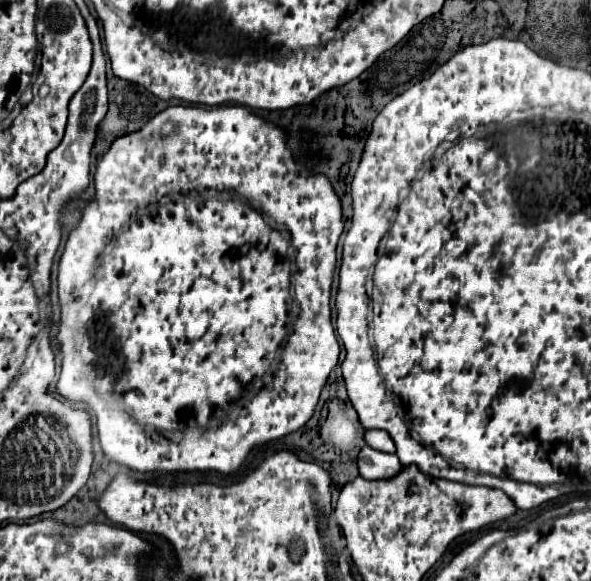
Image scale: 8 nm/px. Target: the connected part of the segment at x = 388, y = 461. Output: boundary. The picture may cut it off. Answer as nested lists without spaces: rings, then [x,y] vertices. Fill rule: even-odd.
[[[369,445],[361,449],[357,465],[359,465],[359,475],[363,479],[389,479],[397,475],[401,469],[397,455],[379,453],[377,449],[371,449]]]

